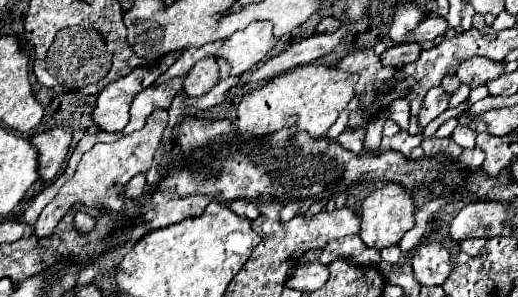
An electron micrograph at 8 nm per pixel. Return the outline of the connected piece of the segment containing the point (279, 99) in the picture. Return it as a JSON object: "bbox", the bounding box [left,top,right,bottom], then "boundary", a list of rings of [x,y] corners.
{"bbox":[237,64,357,138],"boundary":[[[305,64],[297,66],[285,74],[279,74],[271,78],[269,82],[261,86],[247,88],[243,94],[243,100],[237,108],[237,118],[239,118],[239,132],[241,134],[255,134],[255,136],[267,136],[289,120],[289,116],[299,116],[297,126],[291,128],[291,132],[305,130],[313,138],[323,136],[337,120],[337,116],[347,108],[347,104],[355,96],[355,84],[357,84],[357,74],[339,70],[335,66],[323,66],[323,64]]]}

